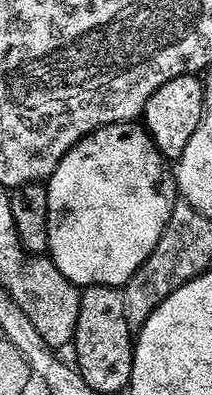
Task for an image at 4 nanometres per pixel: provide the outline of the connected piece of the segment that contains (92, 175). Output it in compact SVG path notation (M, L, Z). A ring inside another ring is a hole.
M131 121L129 123L109 123L103 127L97 127L96 130L88 132L76 145L72 145L72 149L68 149L68 153L64 153L64 157L56 165L56 169L51 173L46 183L46 192L48 193L48 255L53 259L56 269L60 269L60 273L64 273L64 277L68 277L68 281L72 281L79 288L91 287L93 283L96 285L104 285L105 287L121 288L127 281L128 277L132 277L132 273L136 273L138 266L150 256L152 249L156 245L156 241L160 241L160 233L164 233L164 225L168 225L168 217L172 213L176 200L179 198L178 184L176 182L175 172L172 170L171 164L156 149L156 145L152 141L152 137L146 132L145 126L141 122Z

